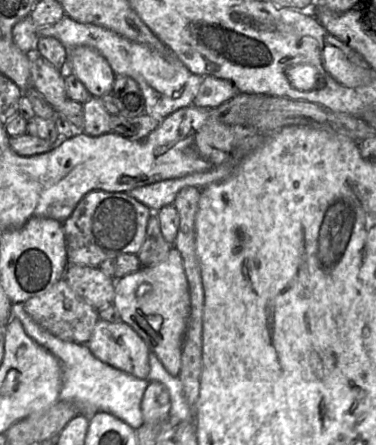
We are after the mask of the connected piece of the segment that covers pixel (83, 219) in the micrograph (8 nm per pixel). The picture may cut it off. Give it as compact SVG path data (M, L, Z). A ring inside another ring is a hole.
M102 190L89 192L79 202L71 216L63 223L68 264L99 267L108 258L115 258L128 253L137 254L144 242L151 213L152 211L147 206L129 196L126 192Z

